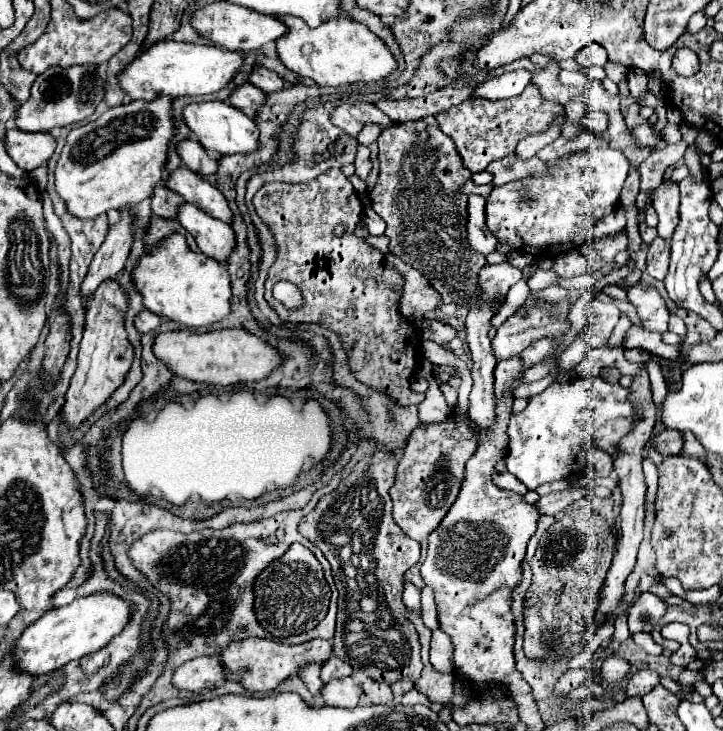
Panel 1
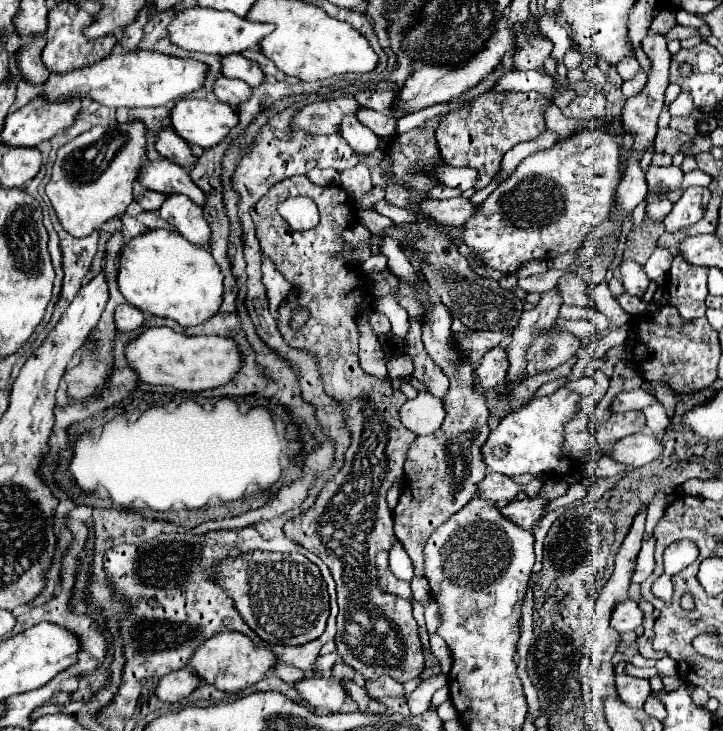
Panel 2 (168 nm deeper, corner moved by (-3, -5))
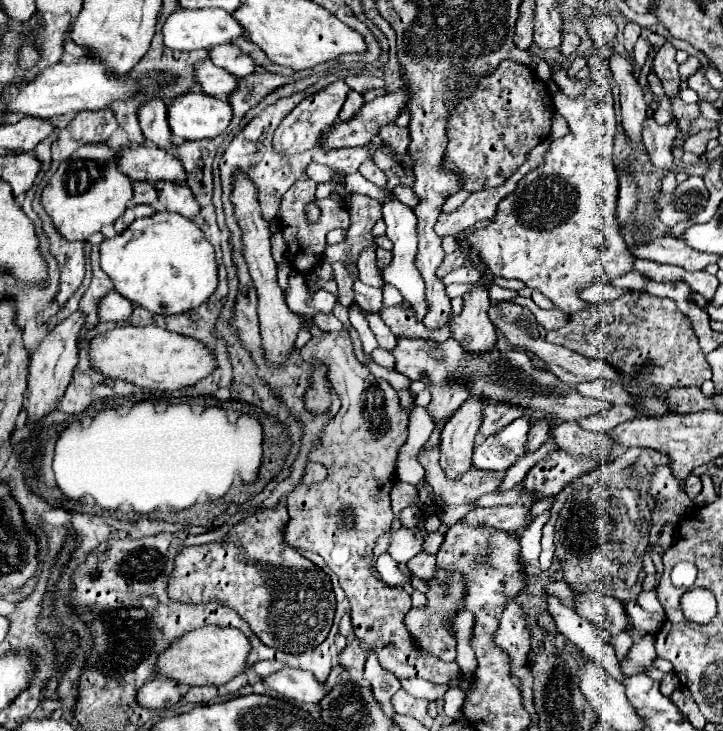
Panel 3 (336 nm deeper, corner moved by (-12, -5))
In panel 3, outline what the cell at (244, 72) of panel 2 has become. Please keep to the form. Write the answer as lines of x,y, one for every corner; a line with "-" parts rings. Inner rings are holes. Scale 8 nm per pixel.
234,44
214,46
214,48
208,50
208,56
210,56
214,66
220,66
220,68
228,70
236,78
238,76
248,76
254,70
254,60

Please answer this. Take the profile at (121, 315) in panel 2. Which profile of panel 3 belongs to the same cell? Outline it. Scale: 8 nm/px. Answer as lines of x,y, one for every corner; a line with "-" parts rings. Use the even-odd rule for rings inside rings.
116,290
108,292
98,300
98,318
100,320
112,320
112,322
124,322
132,314
132,302
120,296

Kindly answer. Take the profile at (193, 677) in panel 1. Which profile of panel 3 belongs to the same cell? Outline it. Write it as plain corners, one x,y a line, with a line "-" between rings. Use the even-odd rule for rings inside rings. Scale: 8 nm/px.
154,678
140,688
140,692
136,694
136,702
142,708
170,708
180,700
180,696
182,694
178,690
178,684

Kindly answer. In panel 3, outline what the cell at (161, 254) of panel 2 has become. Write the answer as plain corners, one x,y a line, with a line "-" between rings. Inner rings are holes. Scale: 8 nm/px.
160,210
148,218
136,218
122,234
104,240
100,244
100,266
112,280
118,294
128,298
132,304
162,316
182,314
198,308
210,294
214,294
218,284
218,264
214,260
212,244
204,240
204,234
200,228
196,228
196,224
192,224
192,220
168,210

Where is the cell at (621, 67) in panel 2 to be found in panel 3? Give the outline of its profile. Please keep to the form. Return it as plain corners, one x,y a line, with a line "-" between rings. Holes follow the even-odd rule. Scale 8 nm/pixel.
628,22
628,24
624,26
624,40
626,40
626,52
632,52
632,50
634,50
634,44
636,44
636,40
638,40
640,32
642,32
642,28
640,28
638,24
634,24
634,22

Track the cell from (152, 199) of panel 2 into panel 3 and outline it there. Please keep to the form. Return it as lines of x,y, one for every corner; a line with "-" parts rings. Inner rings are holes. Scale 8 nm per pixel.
142,180
142,182
132,182
132,186
134,186
132,204
152,204
152,206
156,206
158,190
156,190
154,184

